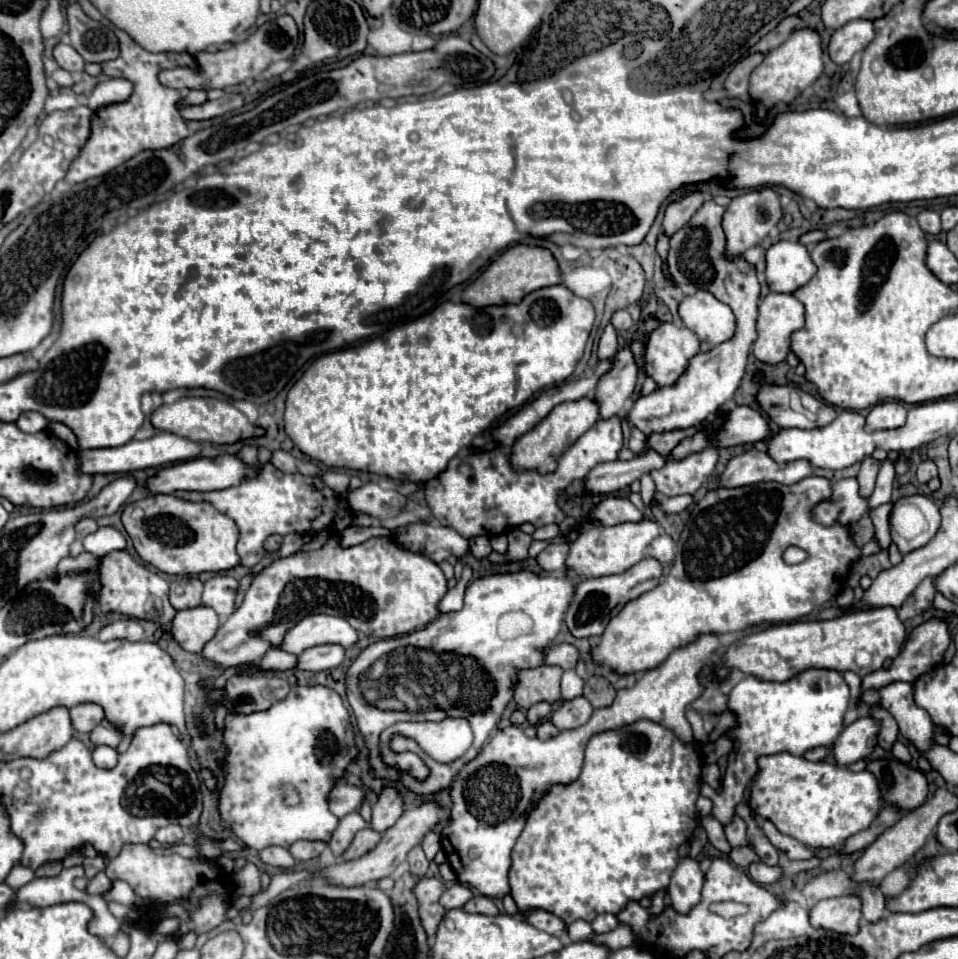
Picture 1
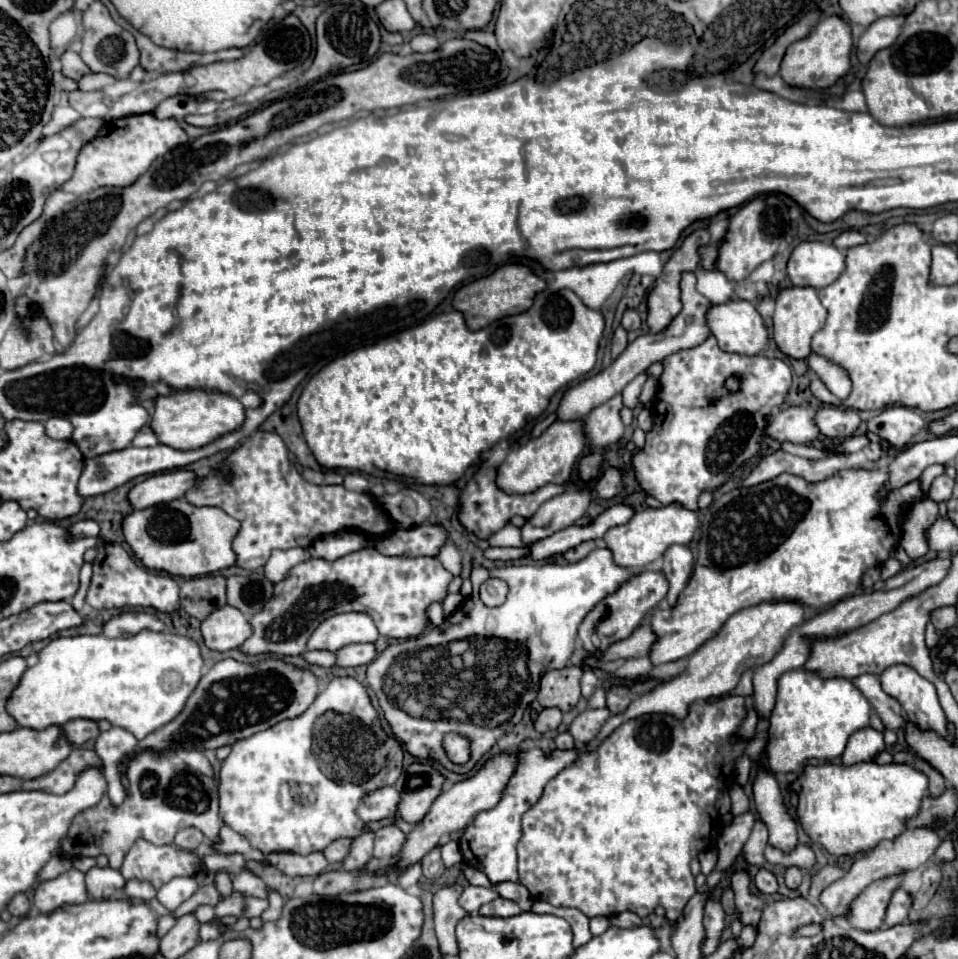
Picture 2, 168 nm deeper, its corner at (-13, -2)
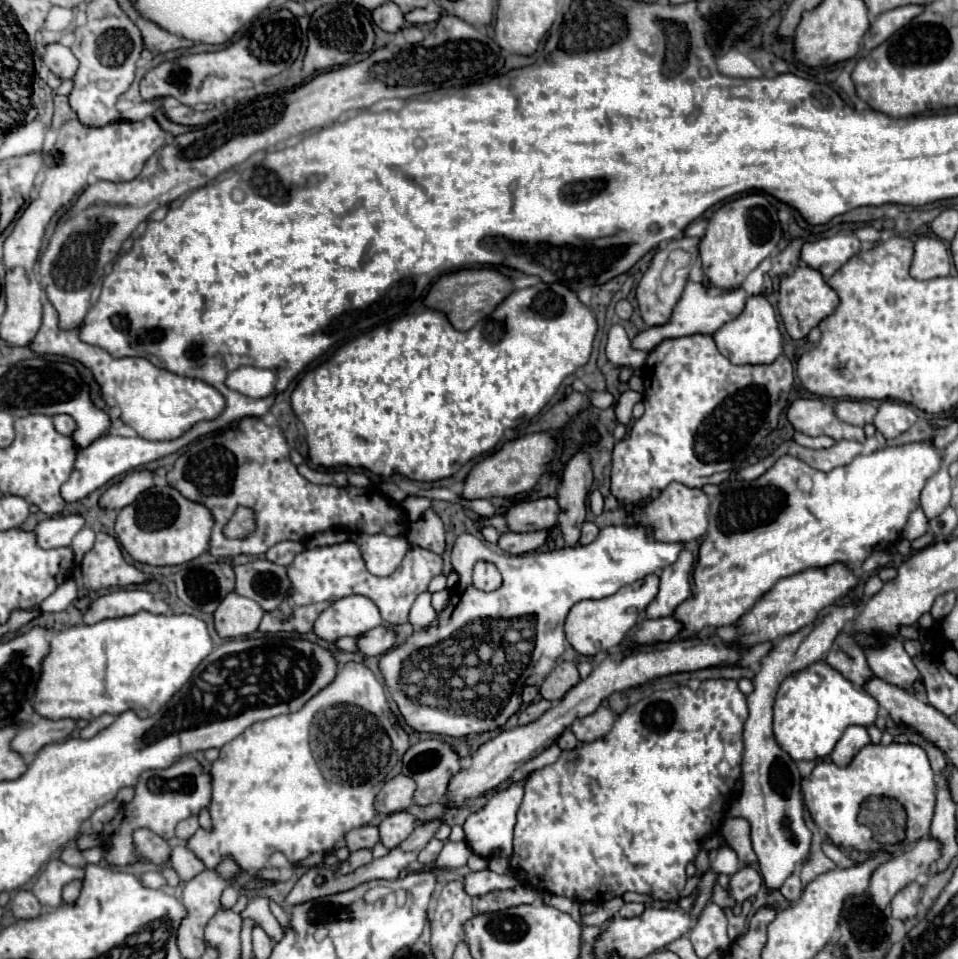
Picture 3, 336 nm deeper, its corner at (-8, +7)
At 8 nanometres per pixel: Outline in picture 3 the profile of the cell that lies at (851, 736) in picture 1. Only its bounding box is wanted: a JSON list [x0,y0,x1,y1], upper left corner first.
[831,726,871,766]

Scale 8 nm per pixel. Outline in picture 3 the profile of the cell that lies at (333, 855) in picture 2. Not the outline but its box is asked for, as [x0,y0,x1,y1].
[345,826,379,852]

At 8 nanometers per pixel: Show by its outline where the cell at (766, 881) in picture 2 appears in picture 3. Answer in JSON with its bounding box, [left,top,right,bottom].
[727,866,761,902]

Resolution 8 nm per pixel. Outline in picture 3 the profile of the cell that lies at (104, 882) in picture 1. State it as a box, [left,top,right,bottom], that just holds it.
[141,872,167,888]

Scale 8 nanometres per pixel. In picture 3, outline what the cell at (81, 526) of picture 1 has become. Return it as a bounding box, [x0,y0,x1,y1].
[35,514,85,548]

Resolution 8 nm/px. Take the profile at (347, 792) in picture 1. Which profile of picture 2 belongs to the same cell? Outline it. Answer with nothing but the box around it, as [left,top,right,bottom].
[356,787,400,823]

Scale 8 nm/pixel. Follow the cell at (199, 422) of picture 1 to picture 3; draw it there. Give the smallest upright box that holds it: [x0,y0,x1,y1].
[29,300,225,440]

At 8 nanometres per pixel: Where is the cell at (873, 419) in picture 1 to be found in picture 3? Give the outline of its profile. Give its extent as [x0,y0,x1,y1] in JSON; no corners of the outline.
[873,400,917,440]

